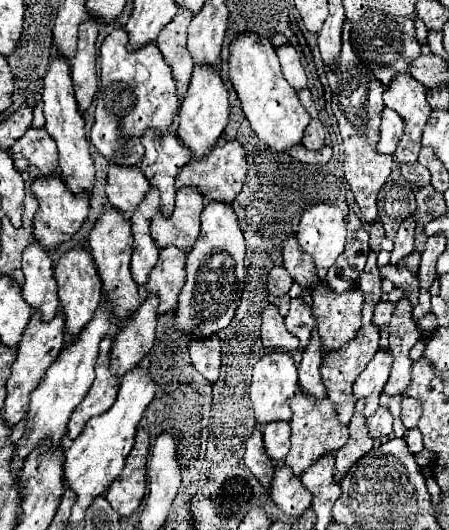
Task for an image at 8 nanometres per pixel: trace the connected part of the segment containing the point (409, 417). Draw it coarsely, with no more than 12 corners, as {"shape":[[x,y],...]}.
{"shape":[[403,398],[401,422],[407,430],[417,428],[421,402]]}

